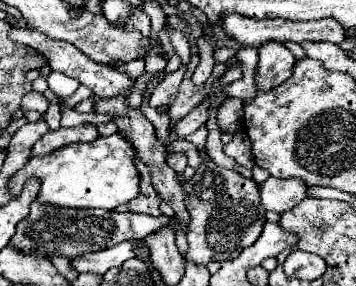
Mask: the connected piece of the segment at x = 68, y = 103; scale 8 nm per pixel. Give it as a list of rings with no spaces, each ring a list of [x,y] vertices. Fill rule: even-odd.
[[[80,85],[70,99],[64,99],[64,101],[62,101],[62,107],[76,107],[82,100],[90,98],[91,96],[92,91],[87,87]]]

